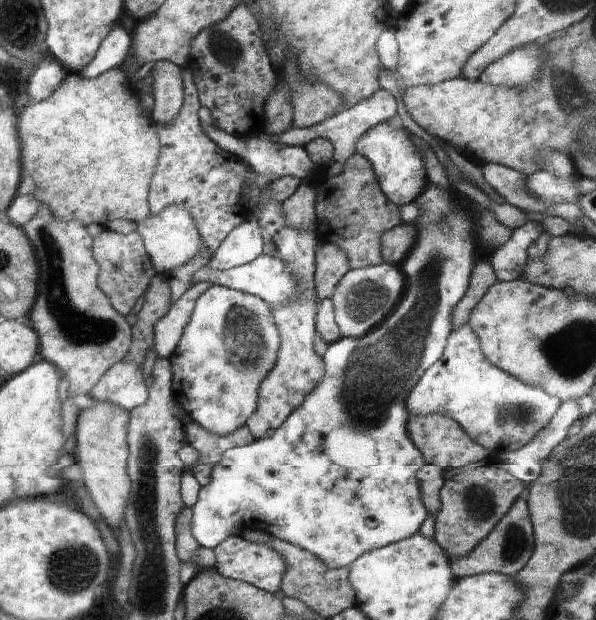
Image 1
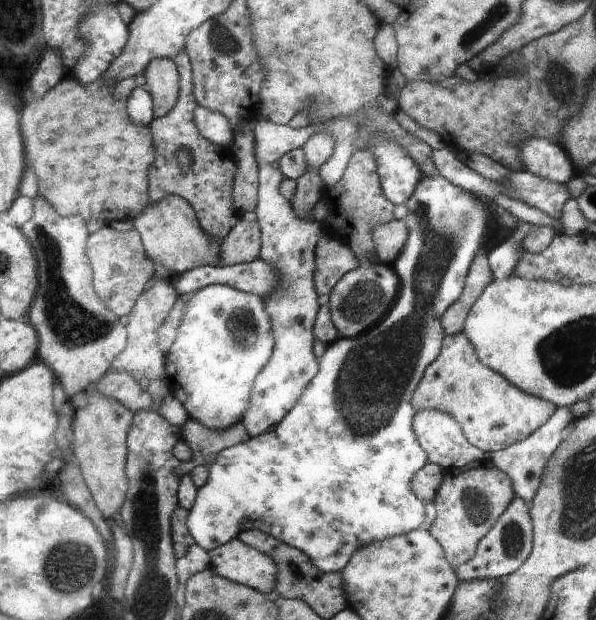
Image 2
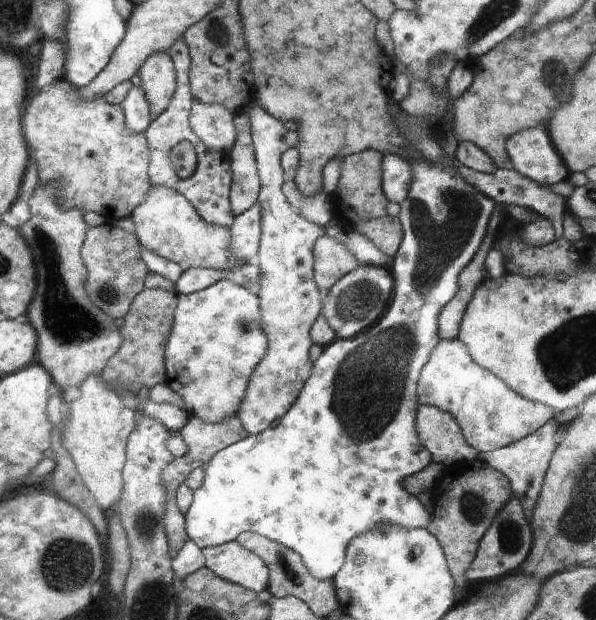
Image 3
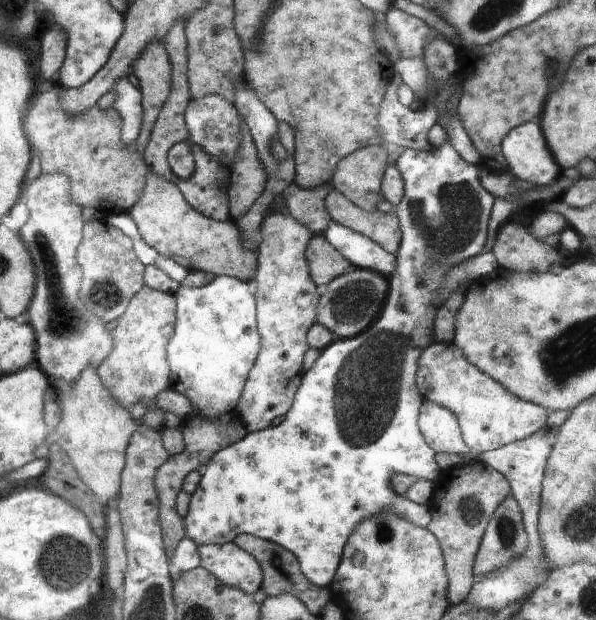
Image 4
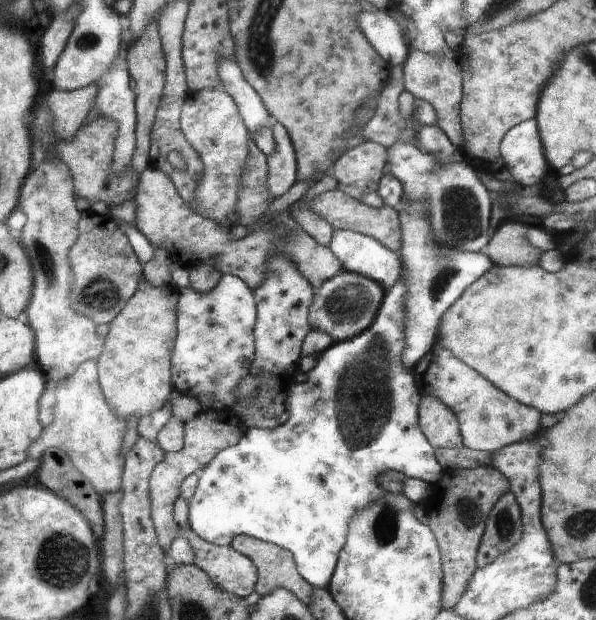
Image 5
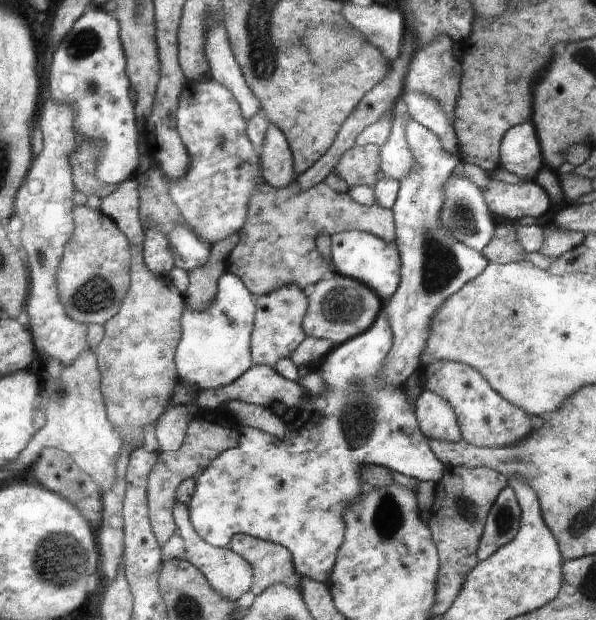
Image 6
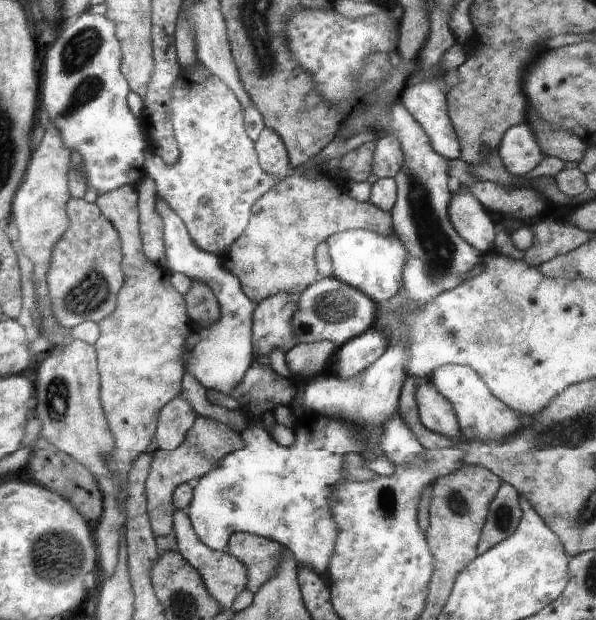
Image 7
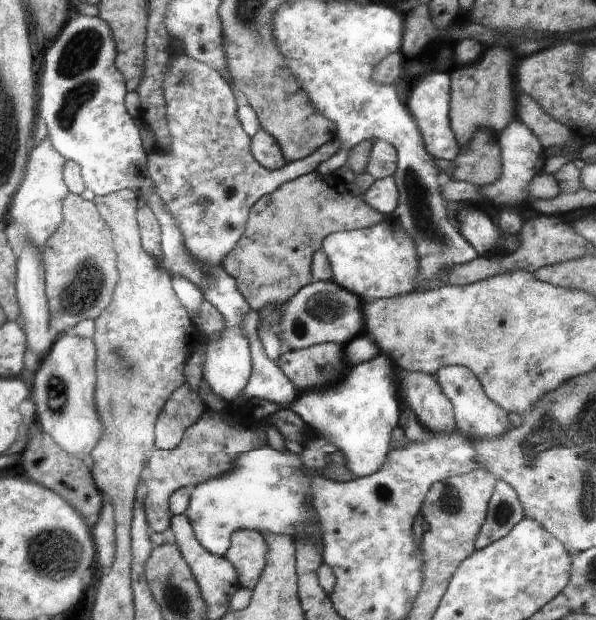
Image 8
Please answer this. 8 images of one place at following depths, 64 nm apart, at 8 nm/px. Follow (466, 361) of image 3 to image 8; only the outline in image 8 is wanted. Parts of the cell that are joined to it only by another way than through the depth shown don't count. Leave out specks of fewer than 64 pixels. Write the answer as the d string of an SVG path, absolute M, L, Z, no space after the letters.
M460 365L442 366L434 374L434 380L438 382L442 394L452 403L457 430L464 436L469 439L487 439L500 436L510 429L508 412L484 394L482 384L470 368Z

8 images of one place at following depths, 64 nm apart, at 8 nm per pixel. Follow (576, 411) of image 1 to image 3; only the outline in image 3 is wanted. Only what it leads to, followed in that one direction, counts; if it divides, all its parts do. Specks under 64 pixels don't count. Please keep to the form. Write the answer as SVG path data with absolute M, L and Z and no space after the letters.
M556 416L546 422L544 426L535 430L532 434L525 436L522 440L507 444L498 450L479 451L477 458L487 462L492 468L502 472L510 481L510 488L513 496L522 502L522 510L526 514L526 520L532 526L534 508L536 508L536 498L540 494L543 486L544 475L548 470L550 459L558 446L560 437L558 431L562 426Z

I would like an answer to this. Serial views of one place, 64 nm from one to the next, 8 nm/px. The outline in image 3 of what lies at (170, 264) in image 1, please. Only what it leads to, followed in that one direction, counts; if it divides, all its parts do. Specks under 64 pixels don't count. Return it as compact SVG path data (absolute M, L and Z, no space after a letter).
M150 185L146 200L134 209L131 218L140 245L174 262L182 272L192 267L232 270L238 263L244 263L230 252L230 228L206 223L182 194L168 186Z

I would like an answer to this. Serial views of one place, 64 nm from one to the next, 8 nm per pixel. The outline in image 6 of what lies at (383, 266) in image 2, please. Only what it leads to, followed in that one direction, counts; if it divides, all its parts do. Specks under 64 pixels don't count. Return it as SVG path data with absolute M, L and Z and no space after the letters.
M337 273L314 284L308 290L309 303L302 323L304 334L306 337L328 338L335 345L366 332L374 324L384 304L378 298L378 294L362 282L356 282L354 278L346 278Z

